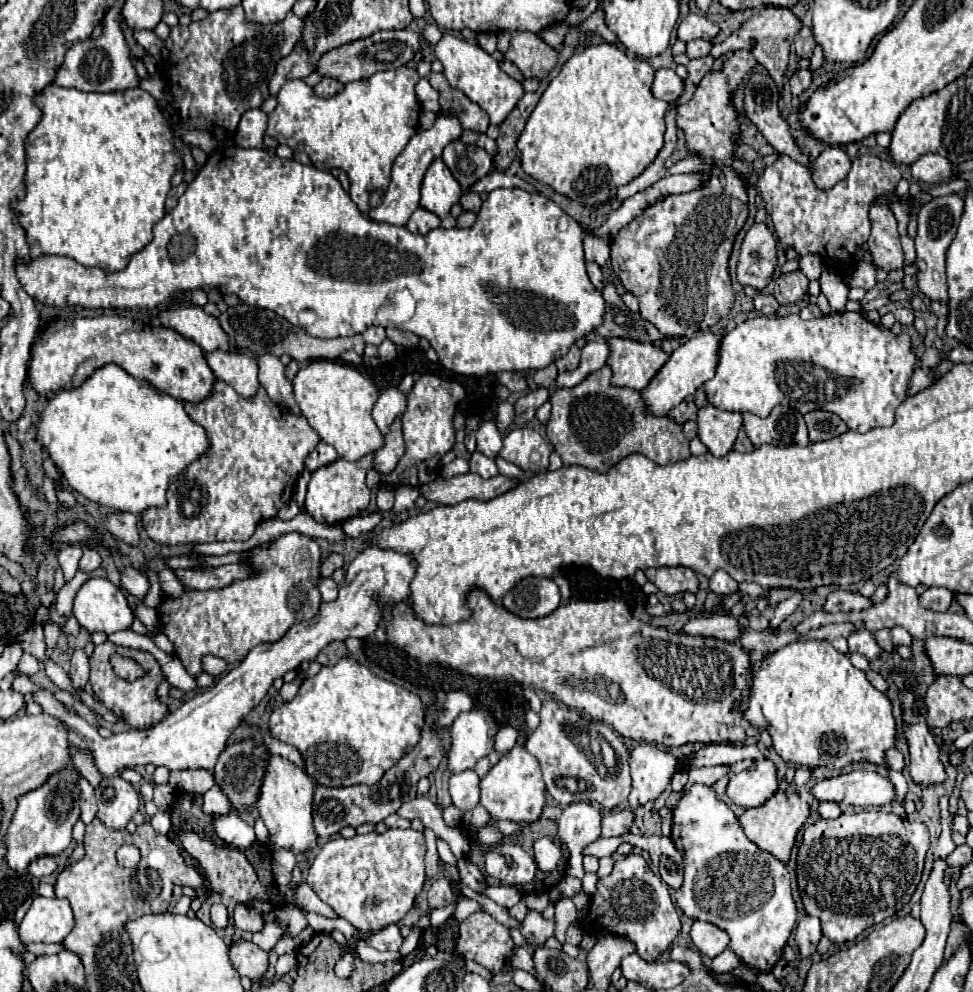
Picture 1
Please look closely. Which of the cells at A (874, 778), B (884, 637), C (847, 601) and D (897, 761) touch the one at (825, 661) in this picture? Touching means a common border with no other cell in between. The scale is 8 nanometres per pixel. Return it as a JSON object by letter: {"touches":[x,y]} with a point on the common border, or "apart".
{"A":{"touches":[867,765]},"B":"apart","C":"apart","D":{"touches":[885,756]}}

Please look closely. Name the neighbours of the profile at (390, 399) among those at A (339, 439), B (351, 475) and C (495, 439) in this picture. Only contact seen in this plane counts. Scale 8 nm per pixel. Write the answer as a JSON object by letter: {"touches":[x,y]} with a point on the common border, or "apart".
{"A":{"touches":[372,416]},"B":"apart","C":"apart"}

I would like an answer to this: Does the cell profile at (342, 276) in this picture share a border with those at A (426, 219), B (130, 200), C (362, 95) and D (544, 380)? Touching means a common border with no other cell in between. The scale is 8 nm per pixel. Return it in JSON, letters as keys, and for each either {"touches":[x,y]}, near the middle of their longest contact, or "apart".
{"A":{"touches":[420,233]},"B":{"touches":[101,267]},"C":{"touches":[355,204]},"D":{"touches":[543,367]}}

